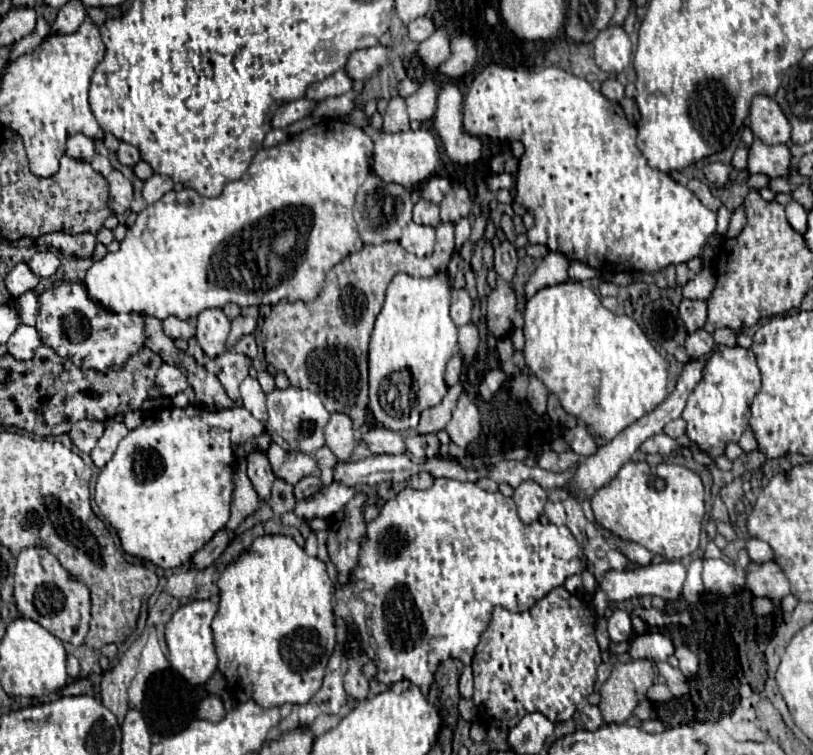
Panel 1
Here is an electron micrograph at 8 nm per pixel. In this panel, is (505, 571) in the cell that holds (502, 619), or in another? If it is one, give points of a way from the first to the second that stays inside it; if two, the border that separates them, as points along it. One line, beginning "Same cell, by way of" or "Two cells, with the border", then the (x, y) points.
Two cells, with the border (476, 649), (482, 634), (488, 629), (493, 609), (496, 606), (503, 606), (512, 612), (525, 612), (543, 598)

